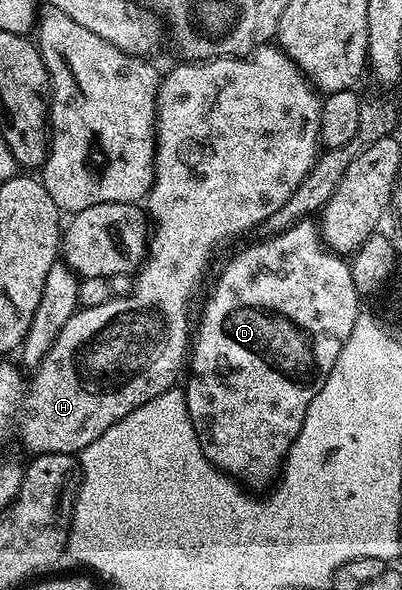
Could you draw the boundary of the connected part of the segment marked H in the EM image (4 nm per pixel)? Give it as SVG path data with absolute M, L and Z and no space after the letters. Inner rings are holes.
M259 46L254 49L253 52L248 56L219 56L217 58L211 58L209 60L199 60L195 59L194 64L178 64L170 73L163 75L161 77L159 86L158 86L158 111L156 113L156 131L154 133L154 180L150 183L150 190L146 193L144 197L144 208L148 213L148 220L154 223L154 233L149 233L148 236L148 251L145 253L144 259L142 260L140 267L137 269L134 279L134 288L132 293L126 296L115 296L113 298L107 299L100 306L92 306L91 308L83 308L75 312L72 318L68 318L68 322L64 322L64 330L60 330L60 334L56 338L56 342L52 346L52 350L48 350L48 354L40 362L40 366L33 373L32 379L29 381L28 390L30 393L26 396L26 401L22 404L22 440L31 448L31 453L41 454L43 452L69 452L71 454L80 454L85 448L88 447L92 442L96 442L96 438L100 438L104 430L108 430L112 427L110 423L110 412L106 412L106 408L110 408L110 392L106 392L106 388L102 388L102 384L98 384L98 380L94 380L94 376L70 376L70 380L66 380L66 372L50 372L50 368L154 368L154 392L164 394L168 389L166 387L166 380L170 380L170 376L176 376L174 374L174 368L177 368L179 371L183 371L184 366L178 363L178 356L181 356L184 360L188 356L188 337L192 332L192 320L190 324L190 299L198 292L198 287L202 284L202 275L206 272L206 267L210 264L210 259L213 258L214 252L218 252L222 247L225 246L229 240L234 240L237 236L242 236L245 232L250 232L254 227L265 225L268 218L272 218L272 214L276 214L278 210L290 198L292 194L296 194L296 190L300 186L300 182L304 182L306 175L312 170L314 161L318 159L320 155L320 137L318 131L320 130L320 114L322 113L322 100L320 99L319 93L315 91L312 87L309 80L306 79L306 76L299 70L298 67L288 57L281 48L277 46ZM54 376L62 376L62 384L38 384L34 380L54 380Z

